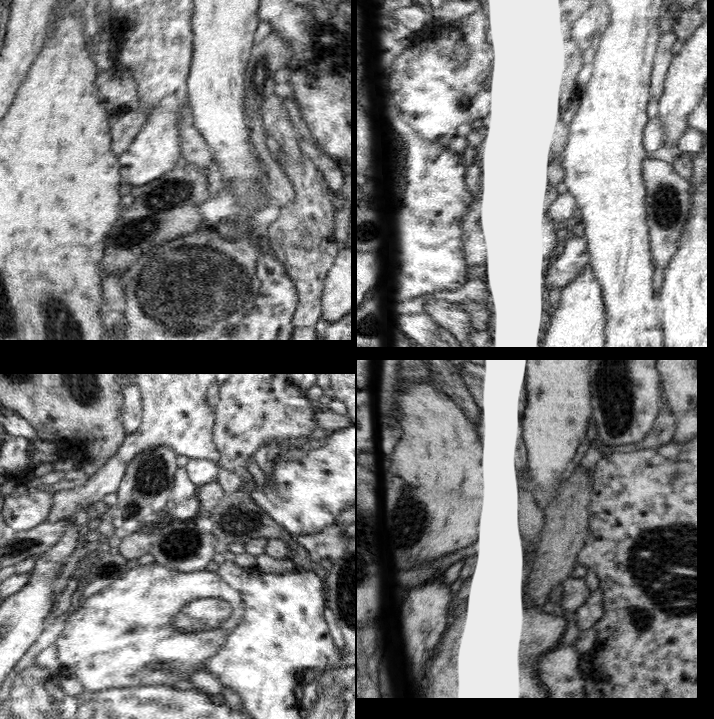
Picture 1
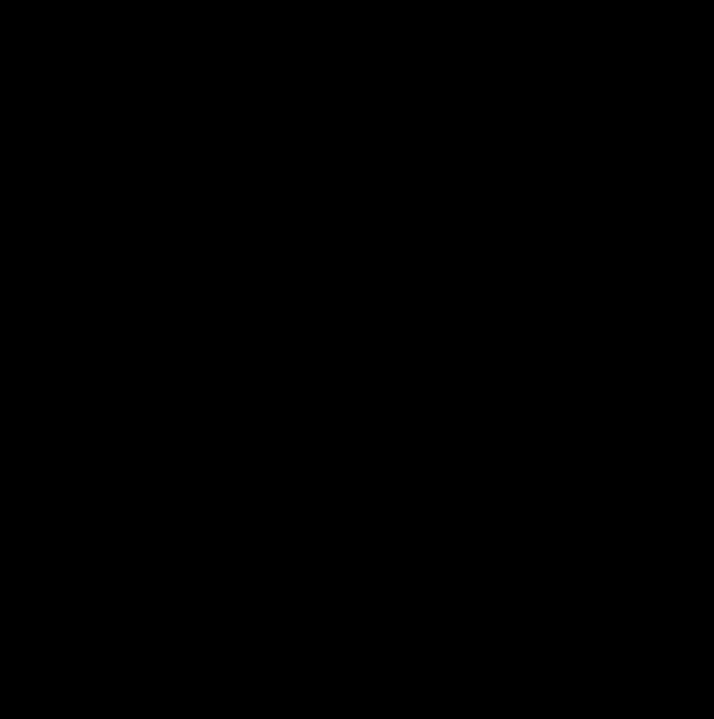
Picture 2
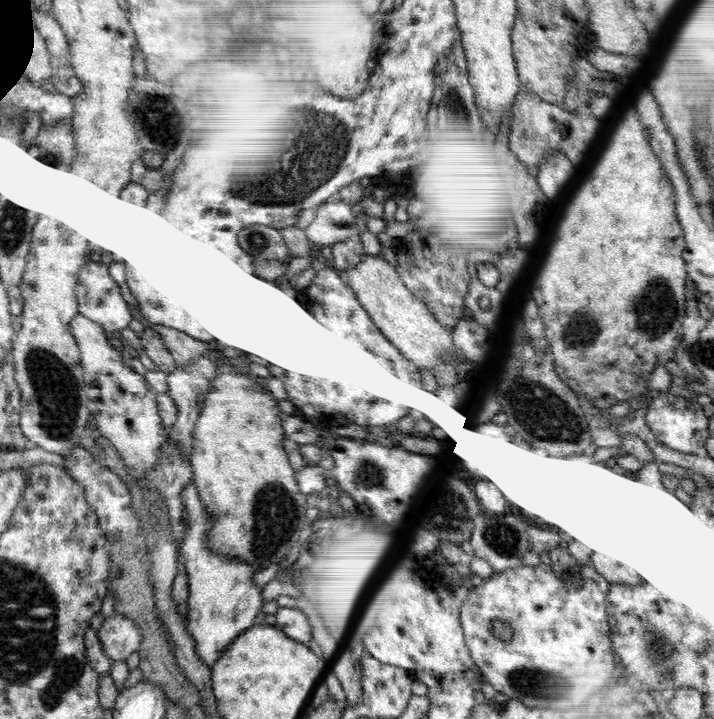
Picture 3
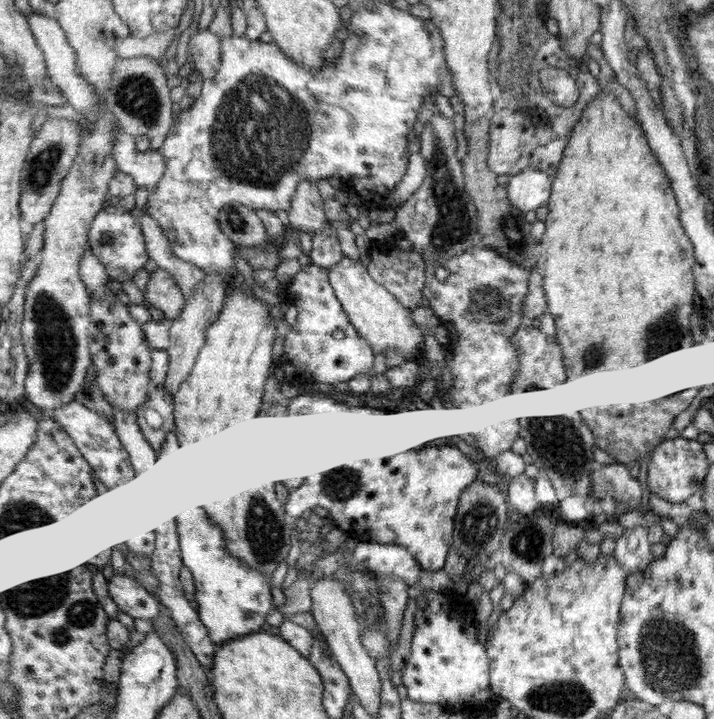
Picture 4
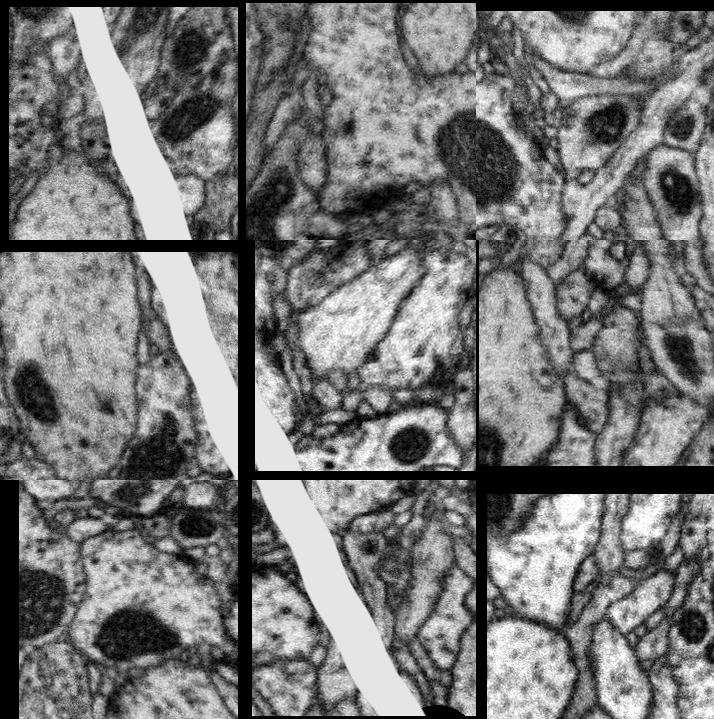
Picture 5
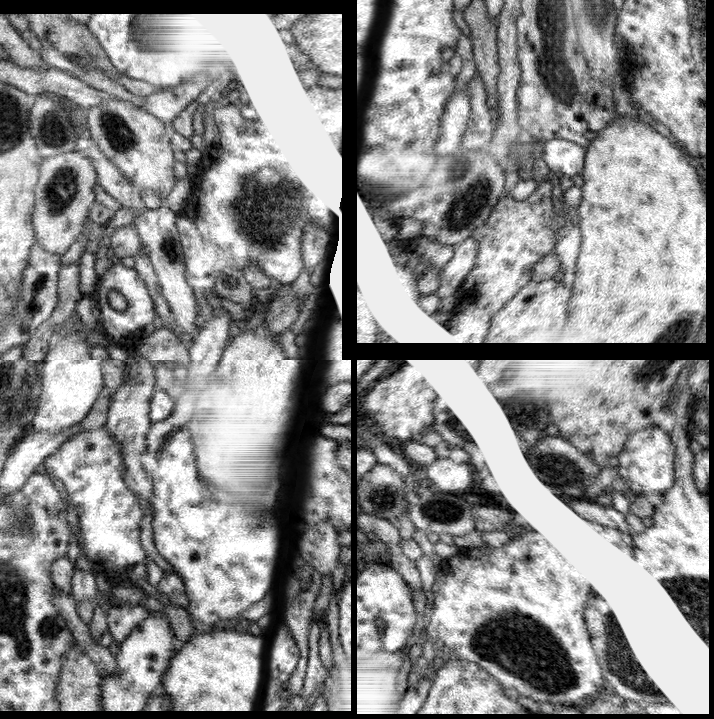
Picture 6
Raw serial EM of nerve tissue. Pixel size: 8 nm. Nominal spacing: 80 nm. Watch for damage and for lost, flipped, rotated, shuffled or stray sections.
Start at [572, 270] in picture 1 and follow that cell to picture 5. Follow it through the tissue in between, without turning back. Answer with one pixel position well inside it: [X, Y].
[605, 271]

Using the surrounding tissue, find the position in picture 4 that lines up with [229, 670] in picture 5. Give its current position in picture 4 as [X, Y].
[478, 718]

